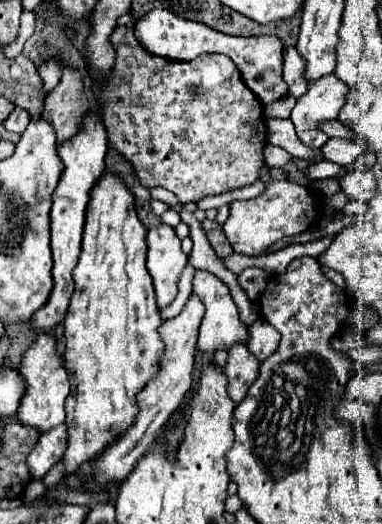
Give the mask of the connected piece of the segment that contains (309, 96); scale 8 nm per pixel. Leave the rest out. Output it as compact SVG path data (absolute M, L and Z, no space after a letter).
M330 74L322 80L314 80L314 84L308 86L308 92L302 98L298 98L298 104L292 110L290 118L296 126L298 138L304 144L310 144L312 138L316 138L316 148L322 148L328 136L320 132L316 124L322 120L334 120L338 116L346 92L346 84L342 84L338 76Z

